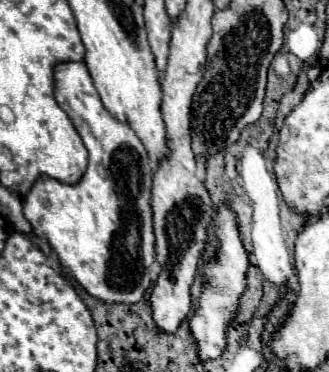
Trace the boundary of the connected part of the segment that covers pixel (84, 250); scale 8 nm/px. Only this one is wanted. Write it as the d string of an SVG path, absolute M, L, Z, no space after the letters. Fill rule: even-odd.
M60 62L54 66L54 98L58 106L68 114L76 132L80 134L88 150L88 166L76 184L66 184L56 178L40 176L24 198L24 216L30 220L38 238L46 238L60 262L70 268L72 276L96 298L104 302L138 302L152 284L154 258L154 232L150 212L150 186L152 186L152 160L136 136L126 124L116 120L102 104L92 78L84 62Z

